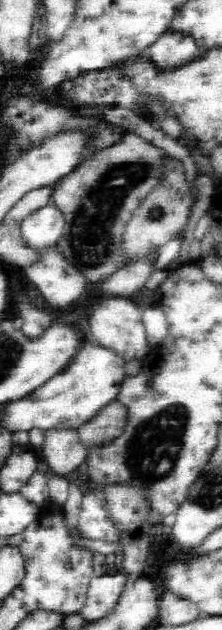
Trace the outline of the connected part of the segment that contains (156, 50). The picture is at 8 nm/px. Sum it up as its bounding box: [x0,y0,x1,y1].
[147,29,199,64]

